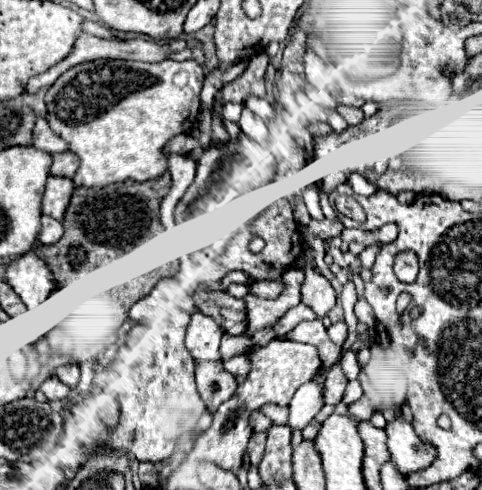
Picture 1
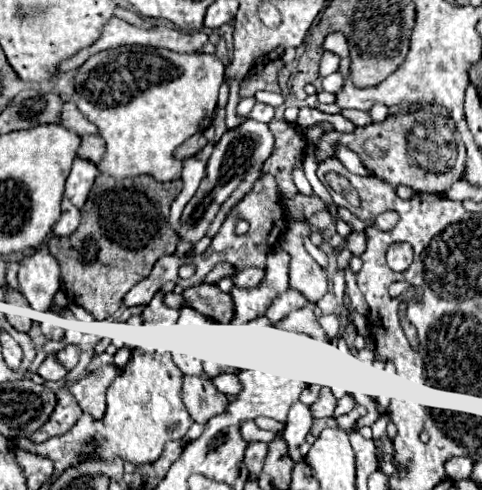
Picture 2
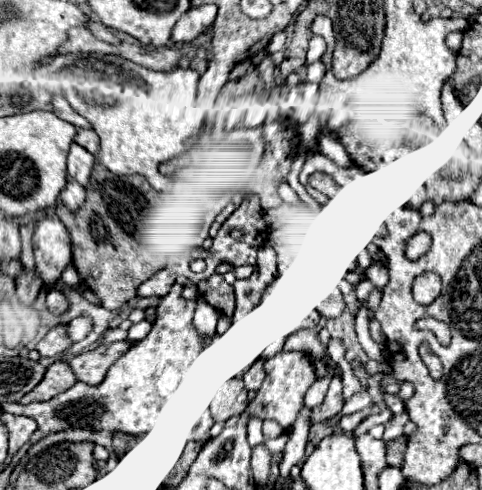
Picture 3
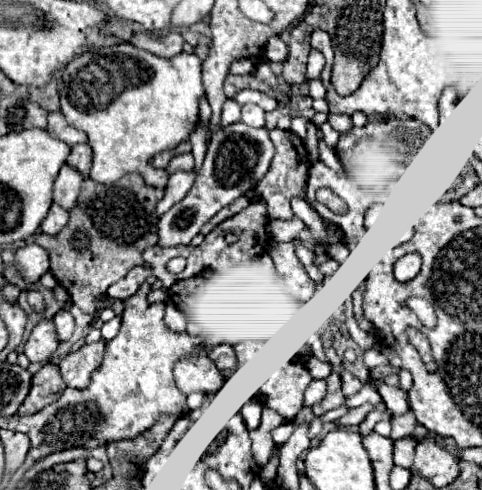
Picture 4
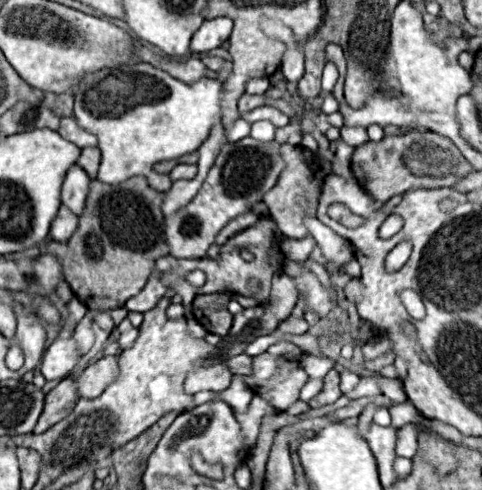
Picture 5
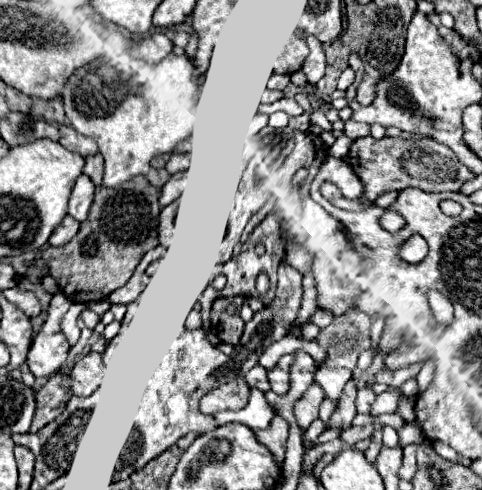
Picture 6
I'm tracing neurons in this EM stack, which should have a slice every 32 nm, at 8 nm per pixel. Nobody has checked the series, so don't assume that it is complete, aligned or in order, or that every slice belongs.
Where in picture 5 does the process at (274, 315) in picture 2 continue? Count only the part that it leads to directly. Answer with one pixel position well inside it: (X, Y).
(299, 326)

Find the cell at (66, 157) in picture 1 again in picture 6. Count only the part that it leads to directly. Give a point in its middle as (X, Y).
(94, 167)

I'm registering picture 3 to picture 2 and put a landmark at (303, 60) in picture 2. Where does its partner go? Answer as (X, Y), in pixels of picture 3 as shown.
(292, 45)

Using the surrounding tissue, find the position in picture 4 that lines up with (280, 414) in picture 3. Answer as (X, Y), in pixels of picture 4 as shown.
(280, 406)

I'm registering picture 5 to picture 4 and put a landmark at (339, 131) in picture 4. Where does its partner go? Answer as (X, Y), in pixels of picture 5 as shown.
(354, 145)

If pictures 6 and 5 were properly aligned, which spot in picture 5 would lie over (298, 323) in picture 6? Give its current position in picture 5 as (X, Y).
(291, 319)

